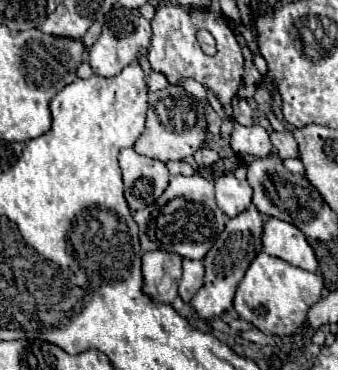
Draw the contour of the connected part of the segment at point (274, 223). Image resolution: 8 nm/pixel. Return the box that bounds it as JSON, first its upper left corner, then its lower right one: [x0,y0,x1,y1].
[263,218,319,272]

